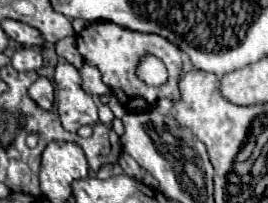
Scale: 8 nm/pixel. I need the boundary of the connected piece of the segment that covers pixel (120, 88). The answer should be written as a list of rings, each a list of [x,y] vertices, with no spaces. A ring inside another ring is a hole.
[[[88,23],[80,33],[76,33],[76,45],[84,63],[98,67],[102,81],[112,89],[112,93],[116,95],[116,99],[126,111],[132,113],[148,111],[162,97],[170,97],[174,103],[180,101],[180,93],[178,93],[178,77],[182,71],[180,51],[160,35],[138,35],[136,31],[126,31],[114,23]],[[142,55],[154,55],[164,61],[166,69],[170,69],[168,83],[160,87],[148,87],[146,83],[140,83],[136,75],[136,65]]]

